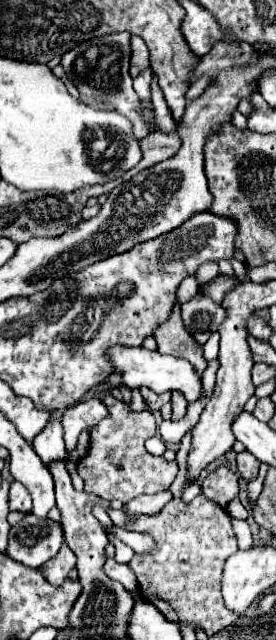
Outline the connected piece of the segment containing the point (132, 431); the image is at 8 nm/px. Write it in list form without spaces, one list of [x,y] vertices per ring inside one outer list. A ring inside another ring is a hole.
[[[105,395],[101,399],[105,399],[105,405],[109,407],[109,415],[101,419],[97,427],[91,427],[89,437],[93,437],[93,443],[89,443],[89,455],[85,455],[81,463],[77,463],[77,471],[85,481],[85,493],[93,493],[103,499],[107,497],[107,501],[117,499],[121,503],[127,503],[137,495],[169,489],[179,471],[177,461],[167,463],[163,457],[147,453],[143,445],[149,437],[157,433],[153,413],[135,413],[113,395]]]

